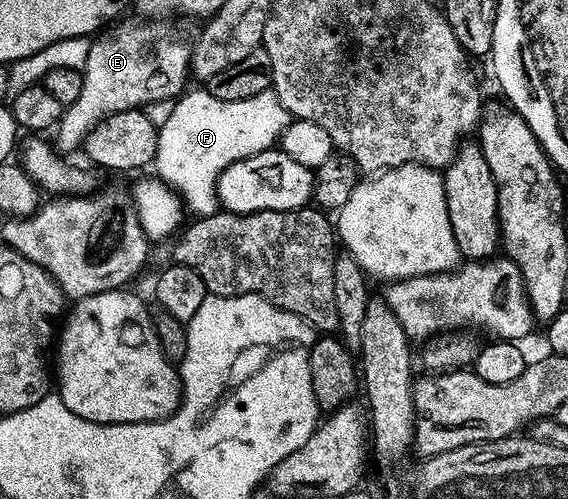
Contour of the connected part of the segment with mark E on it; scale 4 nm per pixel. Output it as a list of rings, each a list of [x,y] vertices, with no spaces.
[[[136,18],[130,23],[118,22],[113,25],[118,27],[110,26],[102,30],[90,42],[87,61],[81,71],[83,89],[79,92],[79,101],[64,108],[61,122],[55,128],[55,147],[58,152],[68,153],[76,147],[78,150],[84,144],[89,130],[108,115],[144,109],[164,99],[176,100],[186,90],[185,78],[188,80],[191,75],[190,40],[185,40],[180,29],[173,24],[176,22],[168,18]]]

